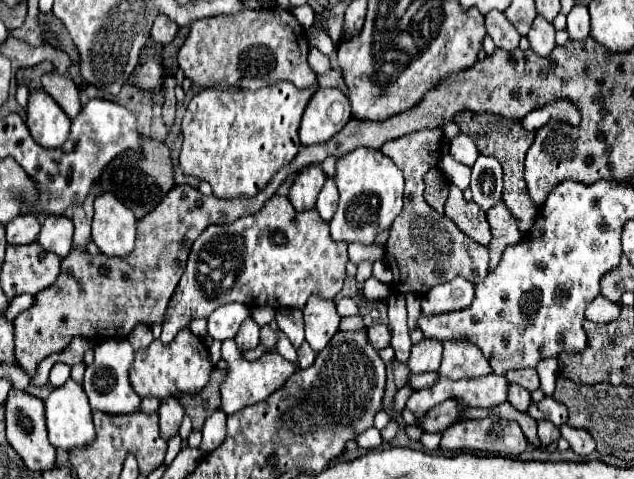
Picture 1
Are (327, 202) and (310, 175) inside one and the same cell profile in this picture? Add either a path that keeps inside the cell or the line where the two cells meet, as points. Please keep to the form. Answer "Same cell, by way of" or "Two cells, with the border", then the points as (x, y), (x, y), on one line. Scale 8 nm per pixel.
Two cells, with the border (315, 207), (317, 203), (317, 198), (319, 197), (319, 194), (321, 193), (321, 190), (323, 189), (323, 186), (325, 185), (326, 179), (328, 177)

